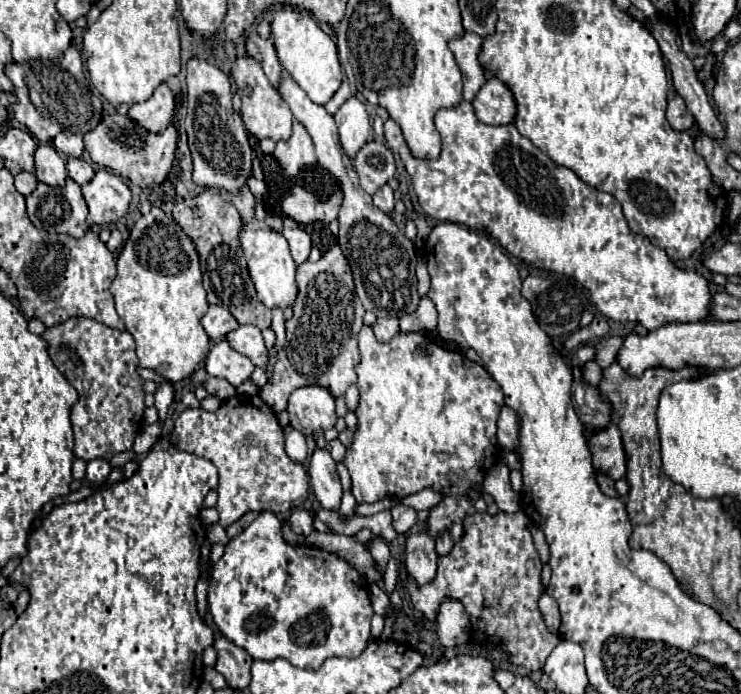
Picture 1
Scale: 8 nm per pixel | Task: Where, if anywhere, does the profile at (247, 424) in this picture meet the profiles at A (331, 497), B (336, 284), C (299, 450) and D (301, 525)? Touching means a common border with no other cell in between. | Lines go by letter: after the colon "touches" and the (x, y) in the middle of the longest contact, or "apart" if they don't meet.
A: touches (308, 482)
B: touches (267, 404)
C: touches (285, 449)
D: touches (292, 509)

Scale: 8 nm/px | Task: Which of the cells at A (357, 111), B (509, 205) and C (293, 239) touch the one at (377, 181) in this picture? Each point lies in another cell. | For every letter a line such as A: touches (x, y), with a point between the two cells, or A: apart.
A: touches (360, 148)
B: touches (389, 148)
C: apart

